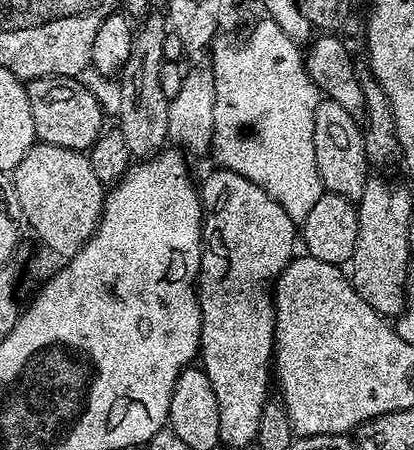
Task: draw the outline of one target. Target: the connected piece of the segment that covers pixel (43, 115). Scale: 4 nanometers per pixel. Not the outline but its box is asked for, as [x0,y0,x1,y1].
[25,77,105,151]

